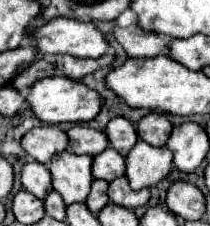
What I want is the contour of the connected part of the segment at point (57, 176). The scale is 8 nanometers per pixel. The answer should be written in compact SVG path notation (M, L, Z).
M69 150L57 154L49 162L51 182L53 190L57 190L63 196L63 202L85 202L89 190L91 190L91 156L77 156Z

